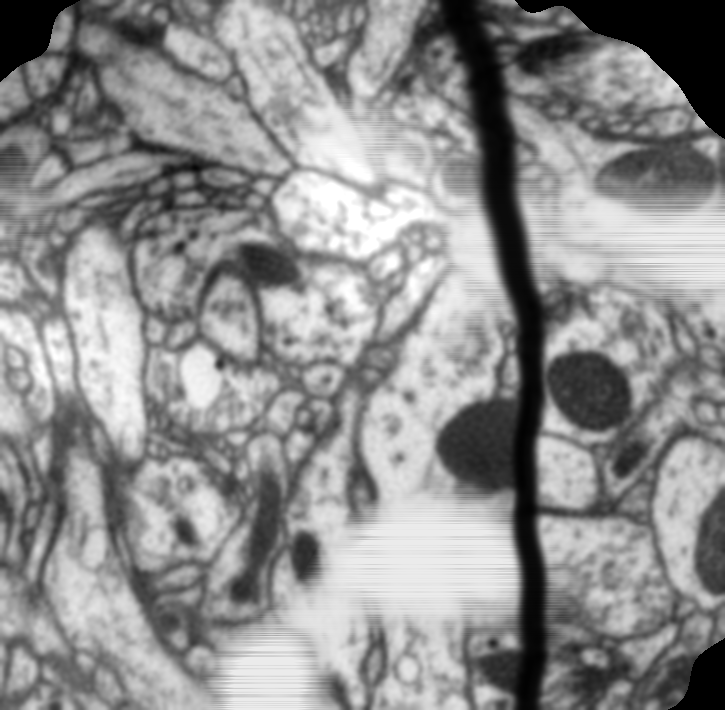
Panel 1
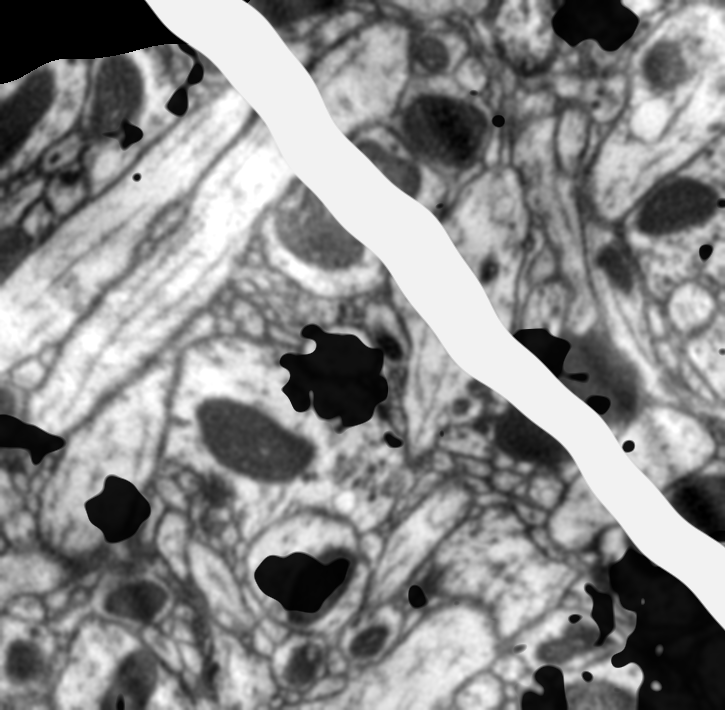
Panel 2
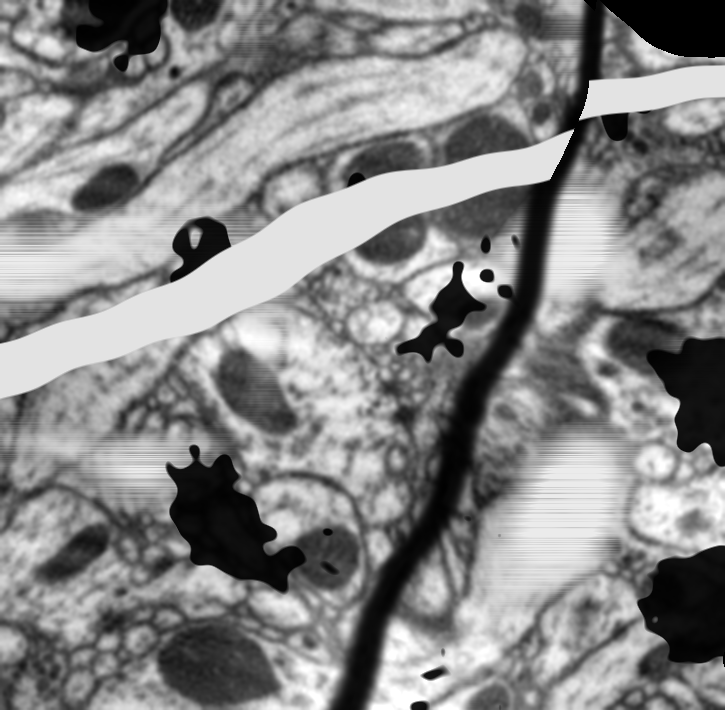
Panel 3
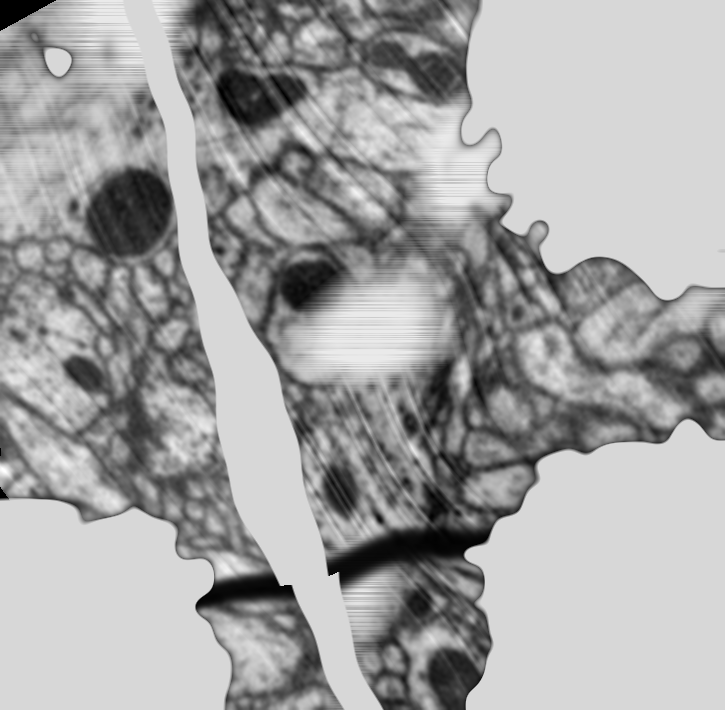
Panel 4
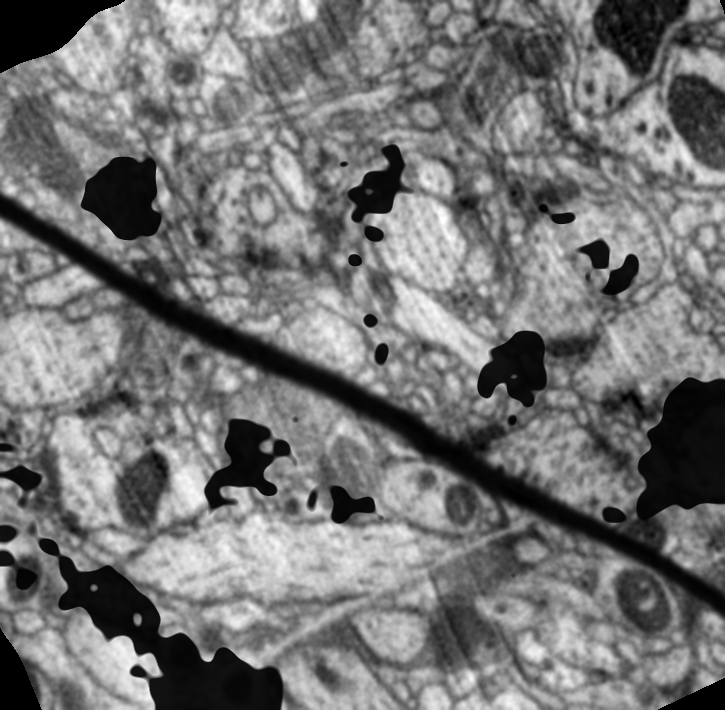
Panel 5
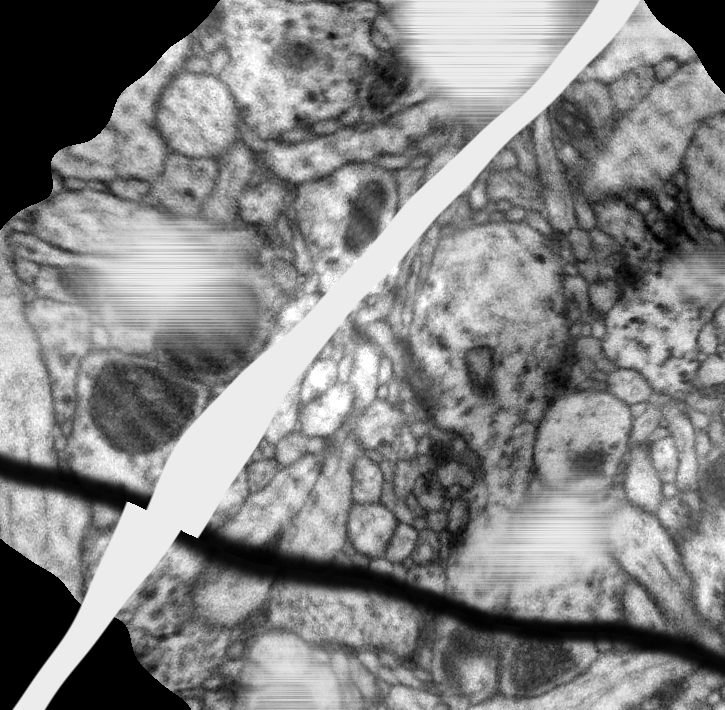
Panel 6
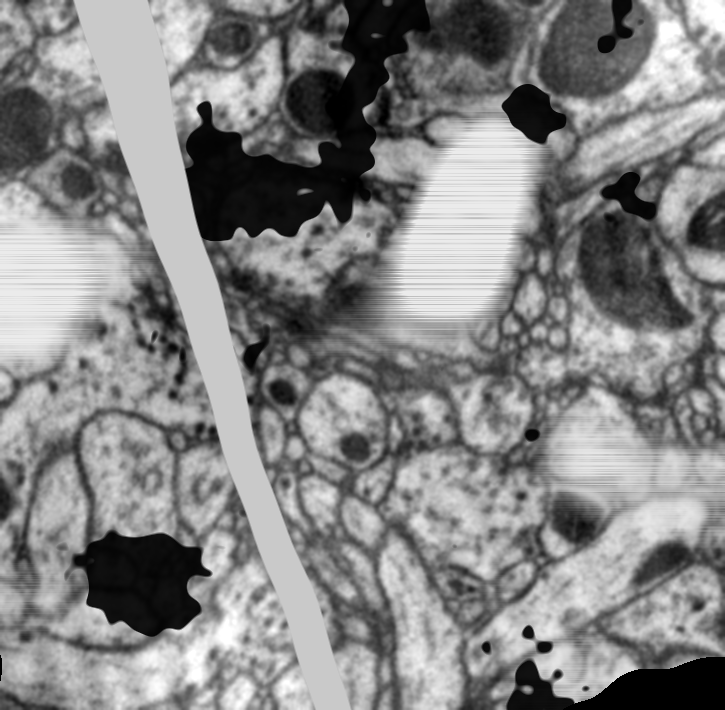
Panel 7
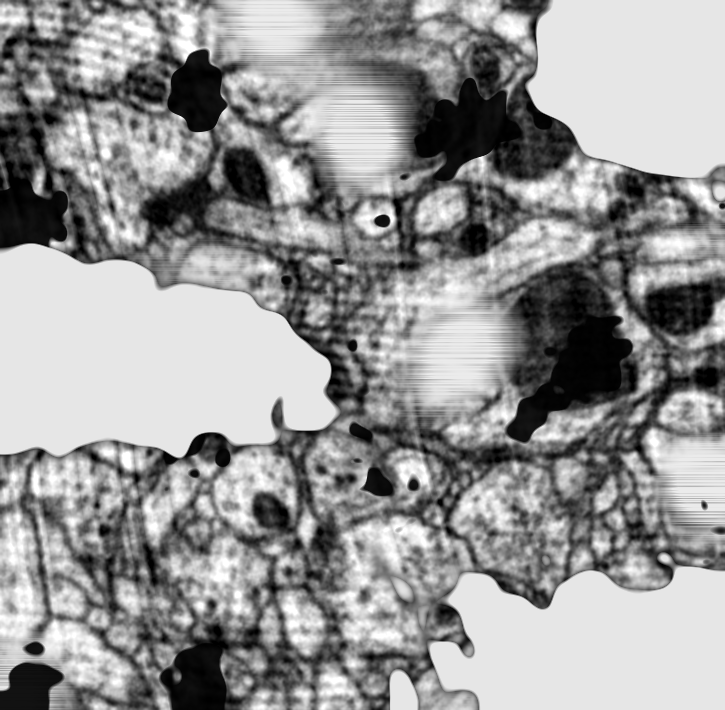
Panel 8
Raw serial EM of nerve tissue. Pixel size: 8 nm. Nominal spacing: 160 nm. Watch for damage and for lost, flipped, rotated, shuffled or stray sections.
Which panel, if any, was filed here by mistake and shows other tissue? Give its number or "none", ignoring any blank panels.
5

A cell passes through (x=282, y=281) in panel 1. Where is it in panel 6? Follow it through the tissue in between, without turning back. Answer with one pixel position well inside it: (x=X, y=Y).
(x=499, y=287)

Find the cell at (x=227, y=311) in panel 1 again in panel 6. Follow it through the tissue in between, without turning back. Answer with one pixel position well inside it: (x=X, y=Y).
(x=322, y=417)

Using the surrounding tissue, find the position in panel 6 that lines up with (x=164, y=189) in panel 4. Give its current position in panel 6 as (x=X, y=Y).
(x=714, y=513)

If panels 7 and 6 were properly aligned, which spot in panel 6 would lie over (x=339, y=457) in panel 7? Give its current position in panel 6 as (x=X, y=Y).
(x=616, y=456)

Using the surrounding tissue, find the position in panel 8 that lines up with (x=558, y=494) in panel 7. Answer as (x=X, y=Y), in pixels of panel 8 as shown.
(x=476, y=565)

